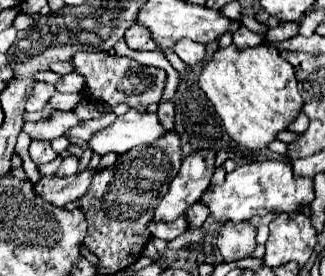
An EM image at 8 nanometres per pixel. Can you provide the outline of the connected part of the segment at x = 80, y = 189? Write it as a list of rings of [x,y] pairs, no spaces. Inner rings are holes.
[[[86,166],[82,172],[64,176],[64,178],[42,176],[36,184],[36,192],[40,192],[40,196],[44,196],[46,200],[52,200],[52,204],[56,204],[56,206],[66,206],[68,202],[74,202],[80,196],[84,196],[84,192],[88,190],[96,172],[98,172],[98,168]]]

